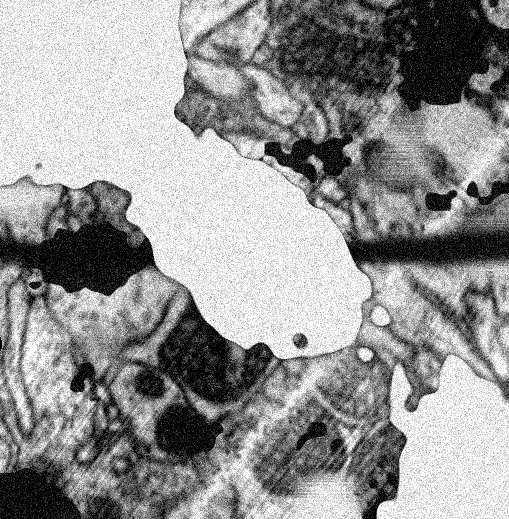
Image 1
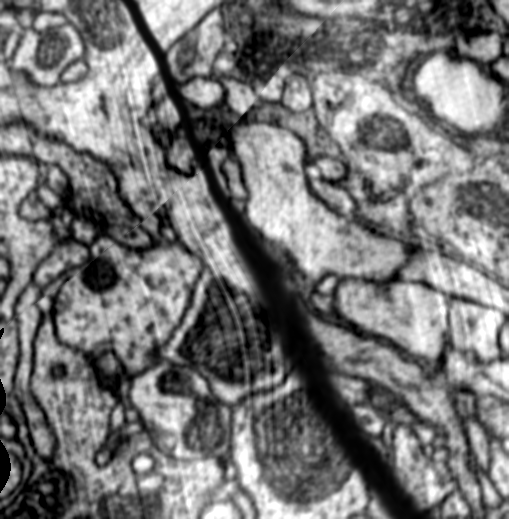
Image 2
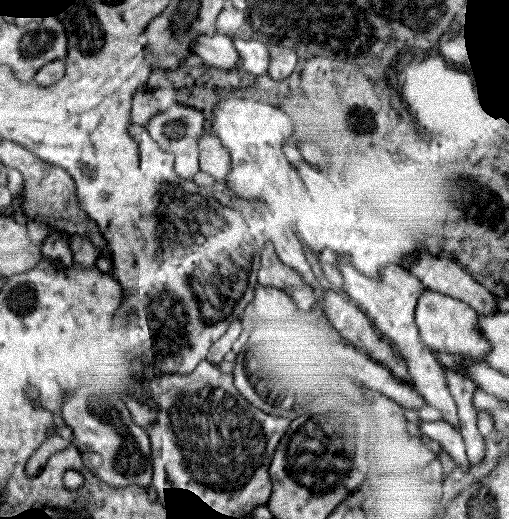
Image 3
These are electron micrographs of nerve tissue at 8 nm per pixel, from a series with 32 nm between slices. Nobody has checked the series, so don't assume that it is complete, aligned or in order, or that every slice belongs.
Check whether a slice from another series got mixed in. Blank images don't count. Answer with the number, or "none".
none

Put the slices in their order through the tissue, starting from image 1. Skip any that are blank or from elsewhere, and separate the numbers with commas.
1, 2, 3

